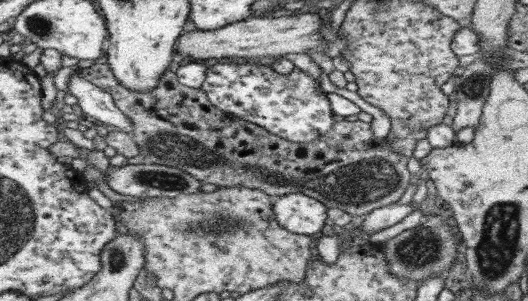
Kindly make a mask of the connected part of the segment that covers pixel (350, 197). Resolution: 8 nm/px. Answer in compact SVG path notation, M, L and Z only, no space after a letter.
M106 63L91 64L79 69L78 74L83 80L109 93L115 107L131 121L131 137L145 163L180 169L201 183L256 189L272 197L287 193L303 194L319 200L326 209L341 210L355 219L362 219L364 214L373 209L393 204L409 184L410 173L405 166L408 157L397 154L386 144L385 139L375 139L369 123L363 121L336 121L329 131L311 143L291 143L277 134L268 133L253 122L219 111L217 107L211 106L203 91L180 85L169 70L160 77L158 87L145 94L132 93L119 86Z

